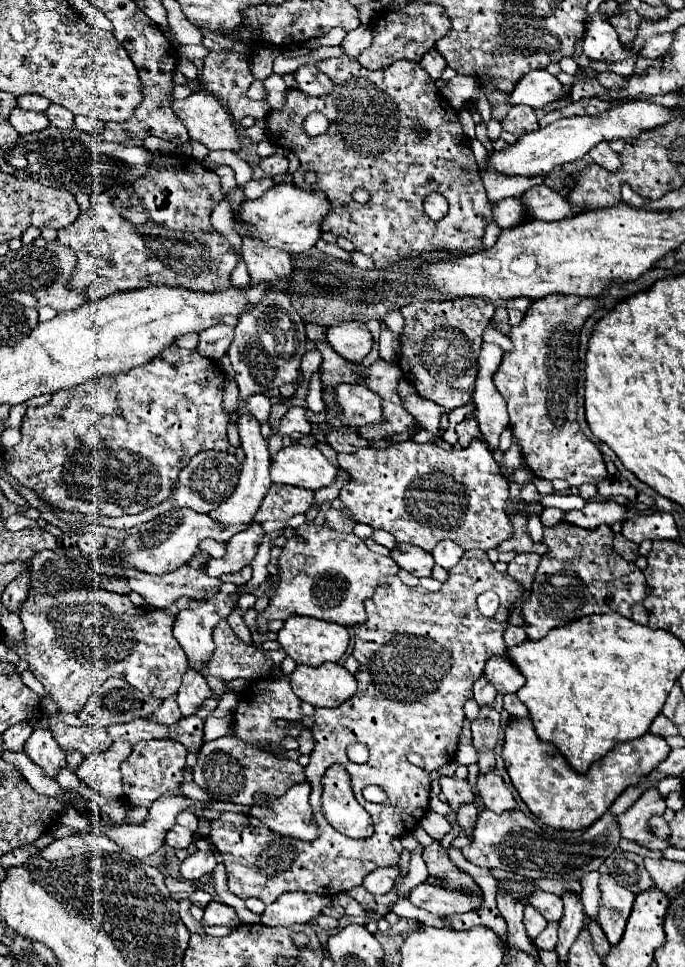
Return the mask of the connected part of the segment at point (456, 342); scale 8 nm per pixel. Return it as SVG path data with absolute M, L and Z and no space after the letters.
M459 298L453 302L425 300L403 306L401 314L405 316L405 328L401 332L401 356L399 356L403 376L415 386L415 390L423 398L449 410L473 402L471 394L475 390L475 378L477 378L477 356L483 342L483 330L489 326L495 314L495 306L485 298Z

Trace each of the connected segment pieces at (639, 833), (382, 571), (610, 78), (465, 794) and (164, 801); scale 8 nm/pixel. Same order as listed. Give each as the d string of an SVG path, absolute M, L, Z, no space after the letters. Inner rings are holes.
M657 788L643 792L641 798L627 812L623 812L619 816L621 836L647 850L665 850L667 842L655 838L655 834L651 834L651 830L649 830L649 818L653 814L665 812L665 808L667 808L665 800L659 796Z
M303 524L295 530L277 560L279 586L269 600L269 606L257 616L257 630L267 632L271 620L283 620L285 616L309 616L341 626L355 626L367 622L363 600L369 598L381 576L395 576L399 566L389 556L371 552L365 542L355 534L343 534L329 530L327 526Z
M603 72L603 74L599 74L599 82L601 82L605 88L627 86L627 78L623 78L623 76L619 76L619 74L613 74L613 72Z
M443 776L439 780L439 784L441 784L441 792L447 796L447 802L453 808L453 812L457 812L457 808L463 802L471 802L475 798L473 788L469 786L467 780L459 780L455 776Z
M163 796L149 808L149 814L141 824L103 828L103 834L115 840L115 844L133 858L145 858L163 846L165 834L175 826L177 814L191 806L193 802L187 796Z

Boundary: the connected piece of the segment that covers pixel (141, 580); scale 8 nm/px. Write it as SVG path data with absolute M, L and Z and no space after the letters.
M181 566L171 574L153 576L137 570L129 570L129 588L143 596L143 600L151 608L169 608L173 602L177 602L181 596L187 596L191 600L203 600L213 598L213 594L219 590L221 580L207 576L203 570L195 570L191 566Z

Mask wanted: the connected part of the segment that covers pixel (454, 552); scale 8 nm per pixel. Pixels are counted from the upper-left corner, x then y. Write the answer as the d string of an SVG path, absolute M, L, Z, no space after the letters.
M443 540L443 542L439 542L439 544L433 548L431 554L433 554L433 558L435 558L435 562L437 562L439 566L443 566L445 570L449 570L449 568L453 568L453 566L461 560L463 548L457 546L453 540Z

